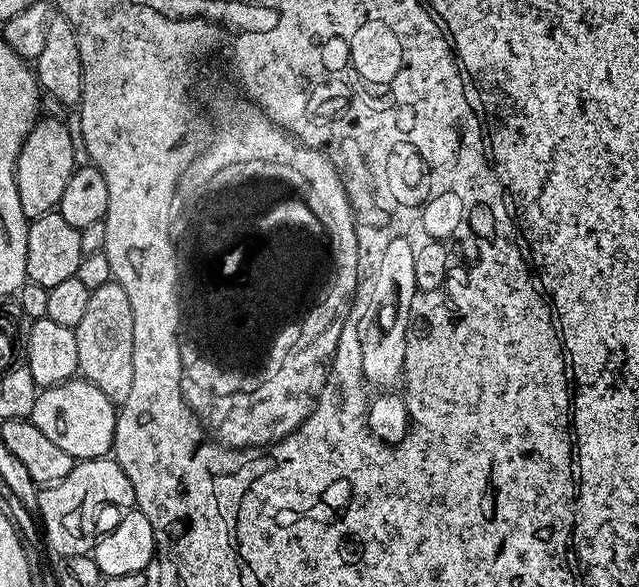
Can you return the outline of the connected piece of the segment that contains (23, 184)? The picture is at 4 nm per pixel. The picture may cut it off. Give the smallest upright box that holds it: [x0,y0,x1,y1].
[17,117,75,219]

